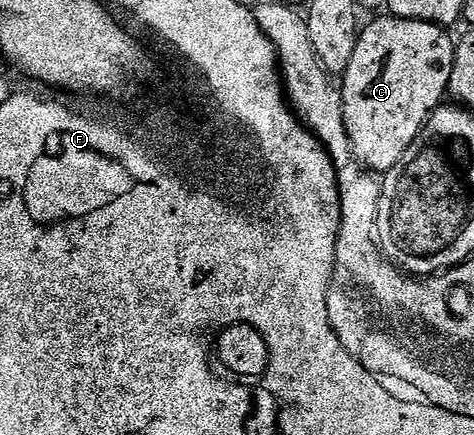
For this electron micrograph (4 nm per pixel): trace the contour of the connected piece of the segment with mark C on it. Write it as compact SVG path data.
M386 18L362 28L352 60L341 75L344 119L347 122L352 152L367 165L365 167L368 170L375 173L387 171L394 166L396 168L400 164L405 152L422 136L423 126L431 112L444 102L443 94L448 94L451 85L457 46L456 40L451 40L447 36L450 34L435 23Z

